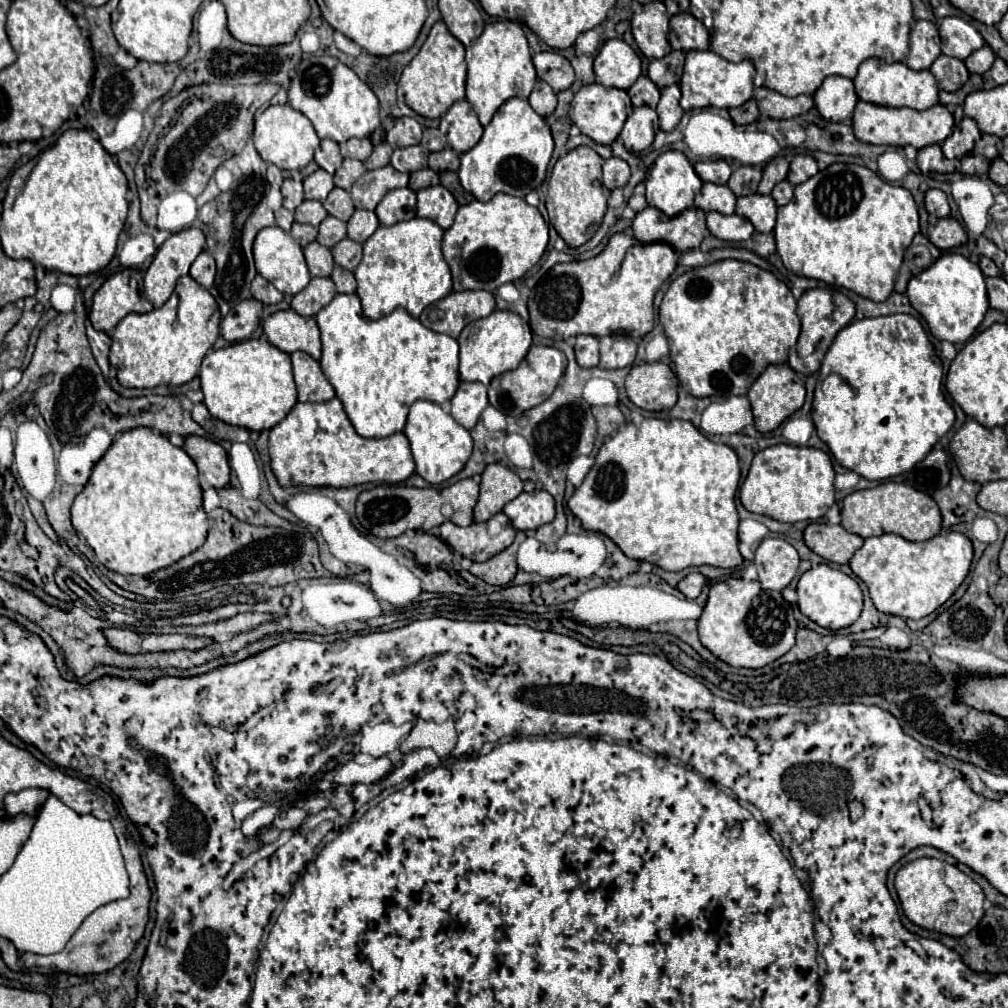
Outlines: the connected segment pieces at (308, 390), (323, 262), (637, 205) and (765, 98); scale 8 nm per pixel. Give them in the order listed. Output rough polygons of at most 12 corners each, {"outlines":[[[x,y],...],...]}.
{"outlines":[[[306,352],[290,356],[298,402],[336,396],[320,364]],[[318,242],[304,248],[312,276],[330,276],[330,248]],[[642,184],[636,186],[628,200],[634,212],[640,212],[648,206],[644,198]],[[756,88],[754,100],[764,116],[776,120],[806,114],[808,94],[788,98]]]}

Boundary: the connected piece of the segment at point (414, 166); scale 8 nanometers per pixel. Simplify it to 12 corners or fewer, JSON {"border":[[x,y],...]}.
{"border":[[420,144],[395,149],[390,165],[407,173],[428,168]]}

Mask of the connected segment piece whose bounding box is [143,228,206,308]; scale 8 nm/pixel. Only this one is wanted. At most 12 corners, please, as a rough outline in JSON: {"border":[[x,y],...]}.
{"border":[[202,230],[172,234],[144,274],[144,295],[160,308],[206,248]]}

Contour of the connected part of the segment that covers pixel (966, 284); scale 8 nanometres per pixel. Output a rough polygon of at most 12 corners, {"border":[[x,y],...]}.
{"border":[[944,252],[906,296],[938,340],[966,342],[988,310],[978,264]]}

